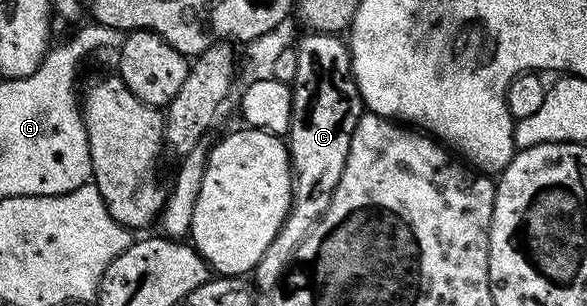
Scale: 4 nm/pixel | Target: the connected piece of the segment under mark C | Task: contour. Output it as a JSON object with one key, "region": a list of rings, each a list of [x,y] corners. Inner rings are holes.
{"region":[[[306,32],[303,37],[305,38],[295,45],[298,67],[291,82],[293,110],[287,134],[289,167],[293,170],[293,201],[289,205],[289,214],[285,216],[281,229],[275,235],[275,239],[271,239],[271,247],[267,247],[267,251],[263,251],[263,259],[259,259],[257,268],[251,274],[252,284],[258,290],[260,288],[276,290],[282,284],[285,274],[292,266],[293,256],[299,243],[303,243],[303,239],[307,239],[309,232],[317,226],[317,220],[327,211],[327,207],[335,195],[335,187],[343,175],[343,167],[347,163],[351,135],[363,115],[363,104],[359,87],[353,77],[348,44],[336,33]]]}

